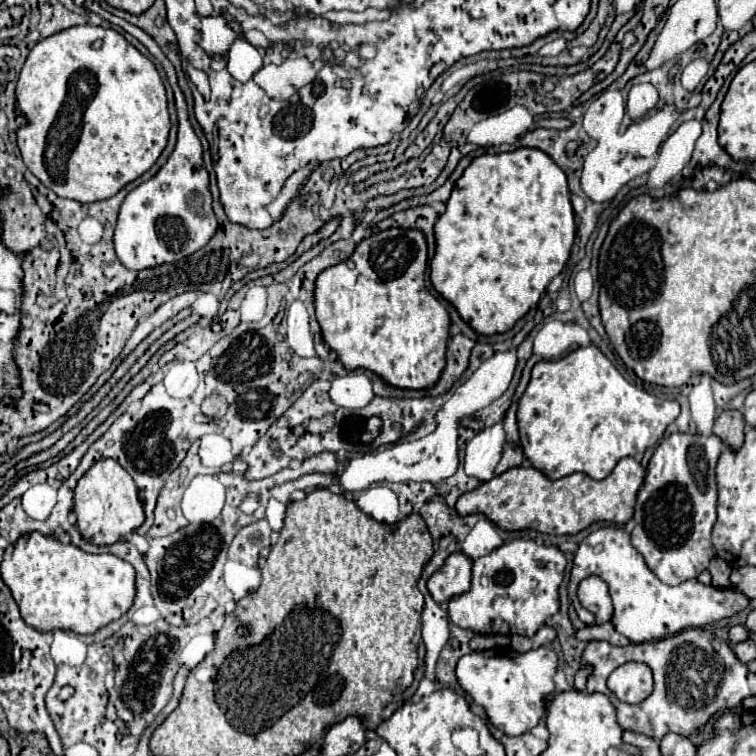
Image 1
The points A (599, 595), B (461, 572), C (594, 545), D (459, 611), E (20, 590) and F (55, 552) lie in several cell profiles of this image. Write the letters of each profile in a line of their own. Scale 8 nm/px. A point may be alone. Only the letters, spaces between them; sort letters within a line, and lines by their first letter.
A
B
C
D
E F

